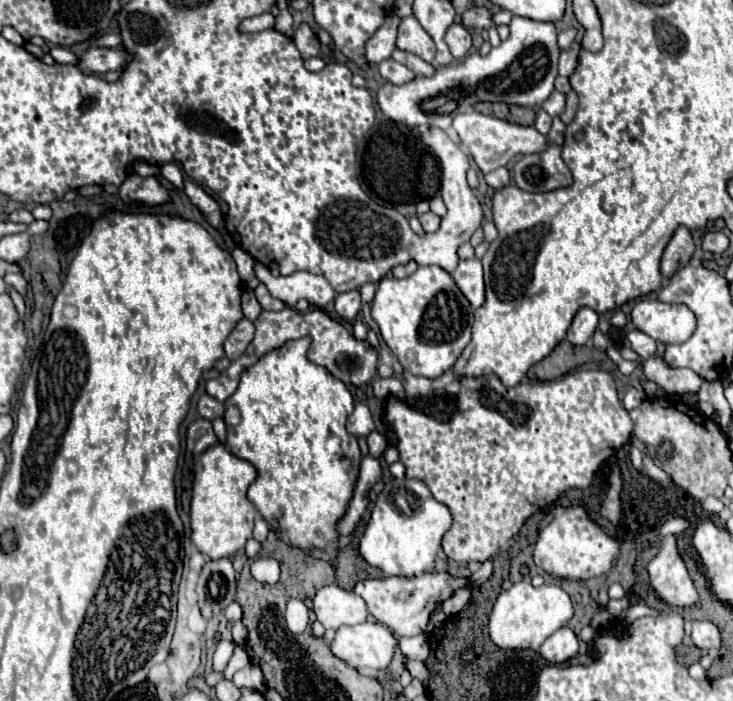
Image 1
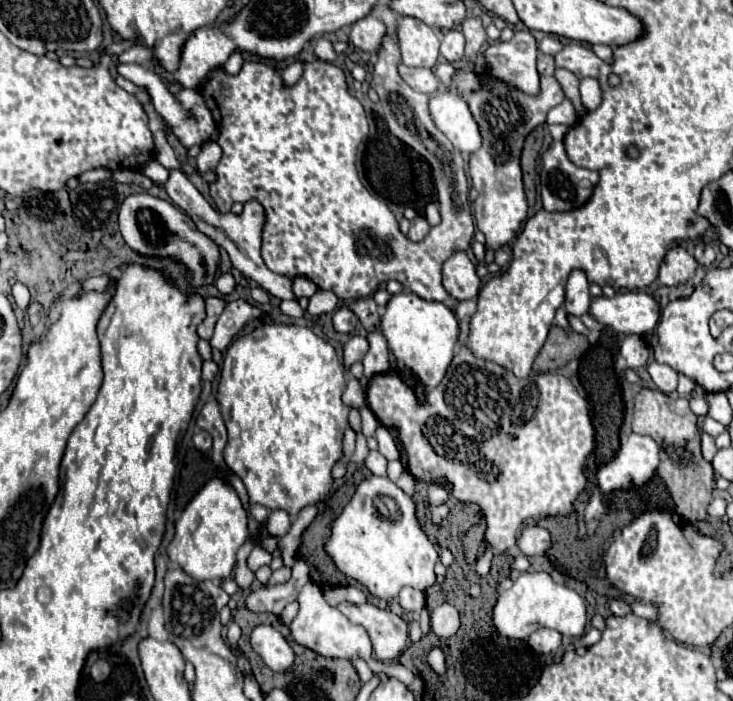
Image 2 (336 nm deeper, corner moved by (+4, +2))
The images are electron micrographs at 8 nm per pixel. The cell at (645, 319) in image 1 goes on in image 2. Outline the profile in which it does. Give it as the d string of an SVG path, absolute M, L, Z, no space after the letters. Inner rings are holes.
M620 292L614 298L598 296L590 304L590 314L600 324L624 334L648 334L660 320L660 308L646 292Z

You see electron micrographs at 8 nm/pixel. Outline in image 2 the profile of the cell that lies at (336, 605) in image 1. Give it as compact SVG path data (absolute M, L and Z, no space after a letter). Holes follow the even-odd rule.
M340 602L340 612L356 624L362 624L374 644L374 654L378 660L396 660L406 648L408 630L406 622L390 610L382 610L374 604L352 604Z

